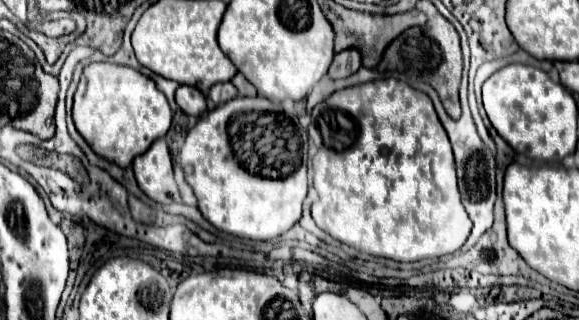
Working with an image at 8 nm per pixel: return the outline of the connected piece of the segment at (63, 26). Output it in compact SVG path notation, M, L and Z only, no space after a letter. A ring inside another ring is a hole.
M65 18L65 20L47 20L47 22L35 24L31 28L43 32L45 36L57 38L57 36L63 36L63 34L71 34L75 30L75 20L71 20L71 18Z

